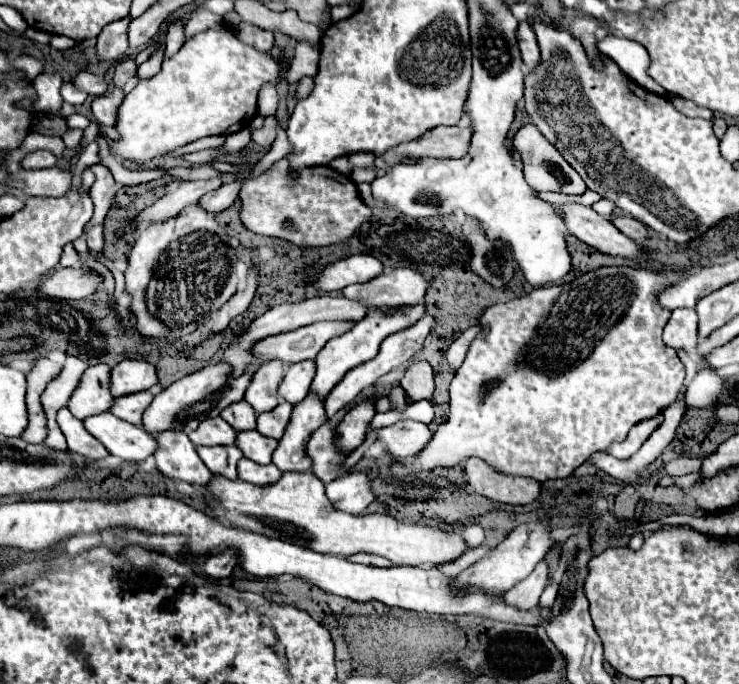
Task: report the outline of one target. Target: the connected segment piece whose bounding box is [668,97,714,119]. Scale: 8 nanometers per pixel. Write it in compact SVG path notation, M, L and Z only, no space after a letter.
M668 97L668 99L670 99L670 103L672 103L680 113L684 113L686 117L702 117L702 119L710 119L710 117L714 115L710 109L698 107L698 105L694 105L692 101L686 101L686 99L682 99L682 97Z

